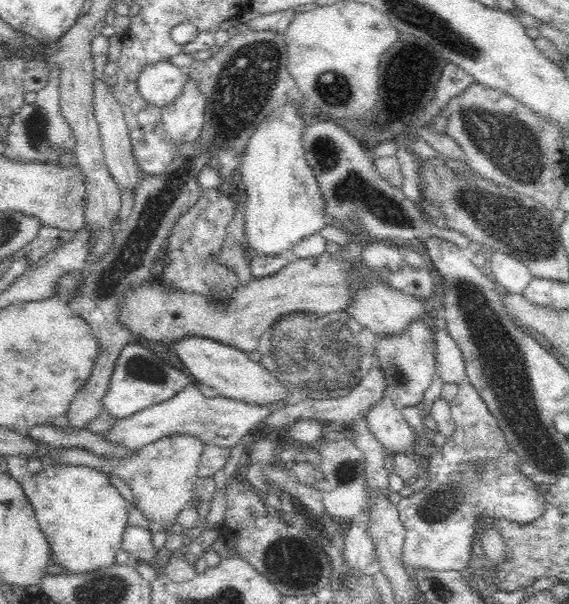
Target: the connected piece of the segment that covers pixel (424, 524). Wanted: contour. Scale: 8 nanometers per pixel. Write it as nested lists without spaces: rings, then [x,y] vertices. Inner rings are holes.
[[[465,377],[463,381],[458,385],[458,392],[453,400],[450,401],[451,418],[455,421],[455,433],[446,439],[447,441],[443,446],[438,447],[438,452],[432,453],[429,458],[429,465],[427,468],[429,483],[427,487],[418,493],[410,496],[403,497],[398,503],[399,518],[405,526],[405,541],[403,543],[403,557],[402,561],[405,562],[407,567],[412,569],[426,569],[427,571],[464,571],[471,566],[473,559],[471,541],[475,537],[475,530],[477,530],[477,523],[480,520],[479,517],[490,517],[492,519],[505,518],[509,521],[515,521],[518,524],[526,524],[533,521],[536,517],[539,517],[544,510],[544,496],[539,494],[538,487],[528,479],[528,477],[520,470],[519,456],[511,447],[508,446],[503,432],[499,429],[497,420],[491,415],[490,410],[485,405],[483,398],[478,394],[478,390],[475,386],[470,384],[470,380]]]

